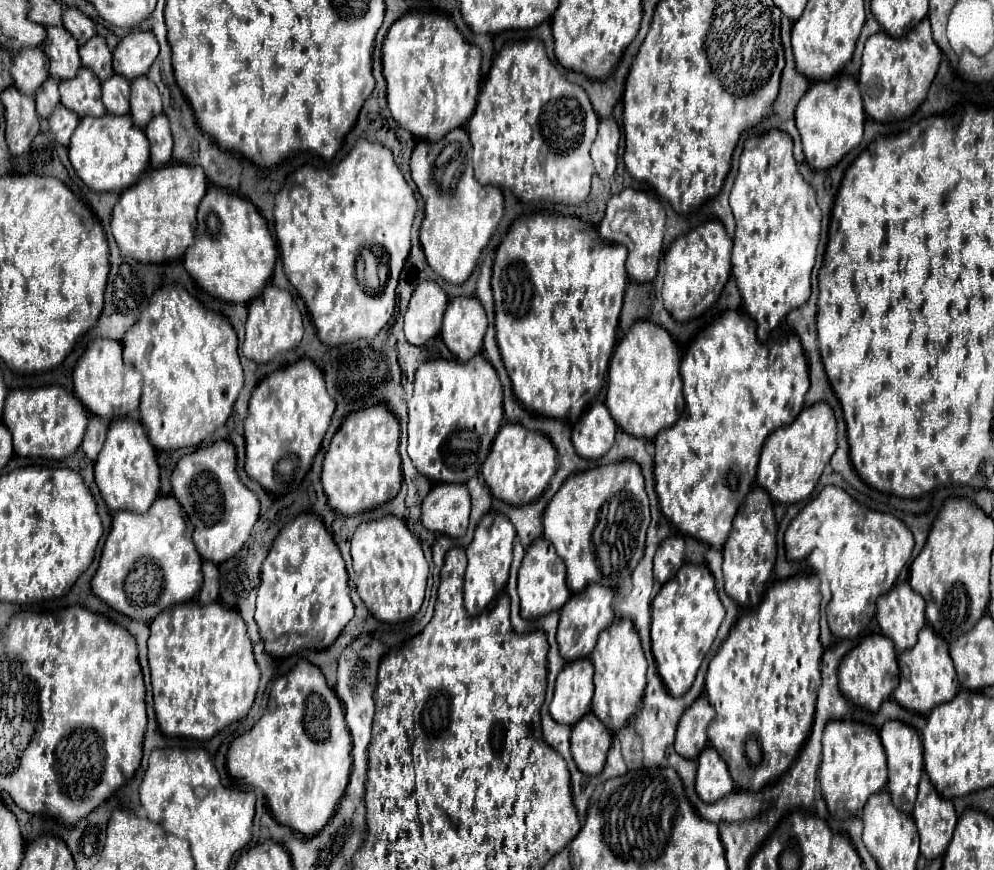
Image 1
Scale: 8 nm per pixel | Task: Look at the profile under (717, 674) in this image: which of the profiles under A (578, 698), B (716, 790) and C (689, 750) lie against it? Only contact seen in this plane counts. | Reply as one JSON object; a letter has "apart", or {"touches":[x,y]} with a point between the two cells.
{"A":"apart","B":{"touches":[725,762]},"C":{"touches":[712,718]}}

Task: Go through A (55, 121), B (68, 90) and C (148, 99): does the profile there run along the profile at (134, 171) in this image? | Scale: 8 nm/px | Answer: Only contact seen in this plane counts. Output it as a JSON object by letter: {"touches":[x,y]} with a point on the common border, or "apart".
{"A":{"touches":[72,132]},"B":{"touches":[93,115]},"C":{"touches":[135,122]}}

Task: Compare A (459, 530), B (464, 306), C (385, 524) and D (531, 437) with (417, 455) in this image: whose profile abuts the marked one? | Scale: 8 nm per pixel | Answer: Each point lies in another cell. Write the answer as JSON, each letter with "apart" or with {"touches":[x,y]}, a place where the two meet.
{"A":{"touches":[449,482]},"B":{"touches":[469,359]},"C":"apart","D":{"touches":[490,446]}}

